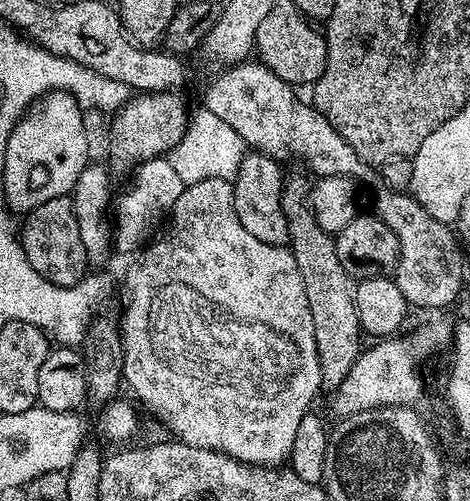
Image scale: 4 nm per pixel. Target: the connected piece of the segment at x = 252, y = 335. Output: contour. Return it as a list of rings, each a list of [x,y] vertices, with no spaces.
[[[204,178],[204,182],[185,185],[180,198],[174,203],[169,224],[137,257],[138,265],[131,270],[130,277],[126,280],[126,313],[123,314],[122,320],[120,319],[122,379],[125,387],[128,386],[134,391],[139,400],[137,403],[143,409],[148,408],[166,423],[171,437],[188,446],[222,452],[244,464],[285,465],[290,458],[292,442],[296,442],[296,429],[300,426],[300,418],[304,418],[304,414],[311,411],[313,404],[310,403],[317,398],[322,388],[322,366],[316,348],[312,310],[308,310],[308,294],[304,294],[304,282],[300,278],[296,258],[289,247],[260,242],[260,238],[255,238],[254,235],[248,234],[248,230],[244,230],[234,209],[234,185],[230,180]]]

